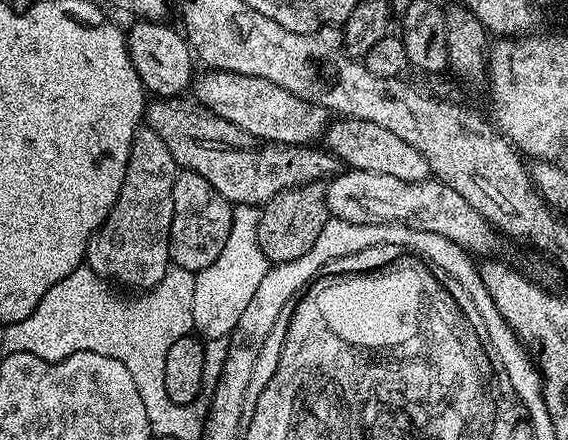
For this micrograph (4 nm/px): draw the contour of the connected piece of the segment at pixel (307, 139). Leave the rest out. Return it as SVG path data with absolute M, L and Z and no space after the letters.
M215 70L201 73L194 80L195 103L218 114L218 118L226 118L226 122L234 122L234 126L246 130L246 134L254 134L270 142L312 146L328 129L330 113L327 108L306 102L306 98L298 98L298 94L290 94L290 90L274 86L274 82L266 82L266 78L250 78L246 74Z

